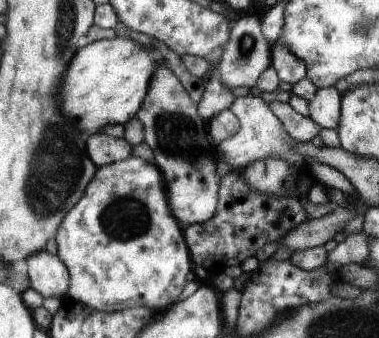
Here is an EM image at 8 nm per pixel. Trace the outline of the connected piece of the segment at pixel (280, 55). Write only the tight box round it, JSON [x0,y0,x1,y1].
[269,40,305,85]

